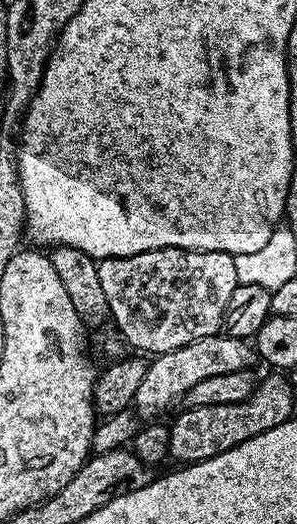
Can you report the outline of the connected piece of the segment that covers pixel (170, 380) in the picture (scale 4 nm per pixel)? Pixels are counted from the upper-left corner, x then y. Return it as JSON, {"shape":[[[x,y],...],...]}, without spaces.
{"shape":[[[226,335],[202,337],[185,347],[177,347],[168,353],[158,354],[150,362],[141,387],[137,387],[134,408],[140,414],[159,413],[162,409],[169,408],[174,401],[178,402],[183,398],[189,387],[197,387],[201,379],[210,379],[213,375],[225,375],[238,369],[250,369],[256,361],[257,354],[246,340]]]}

